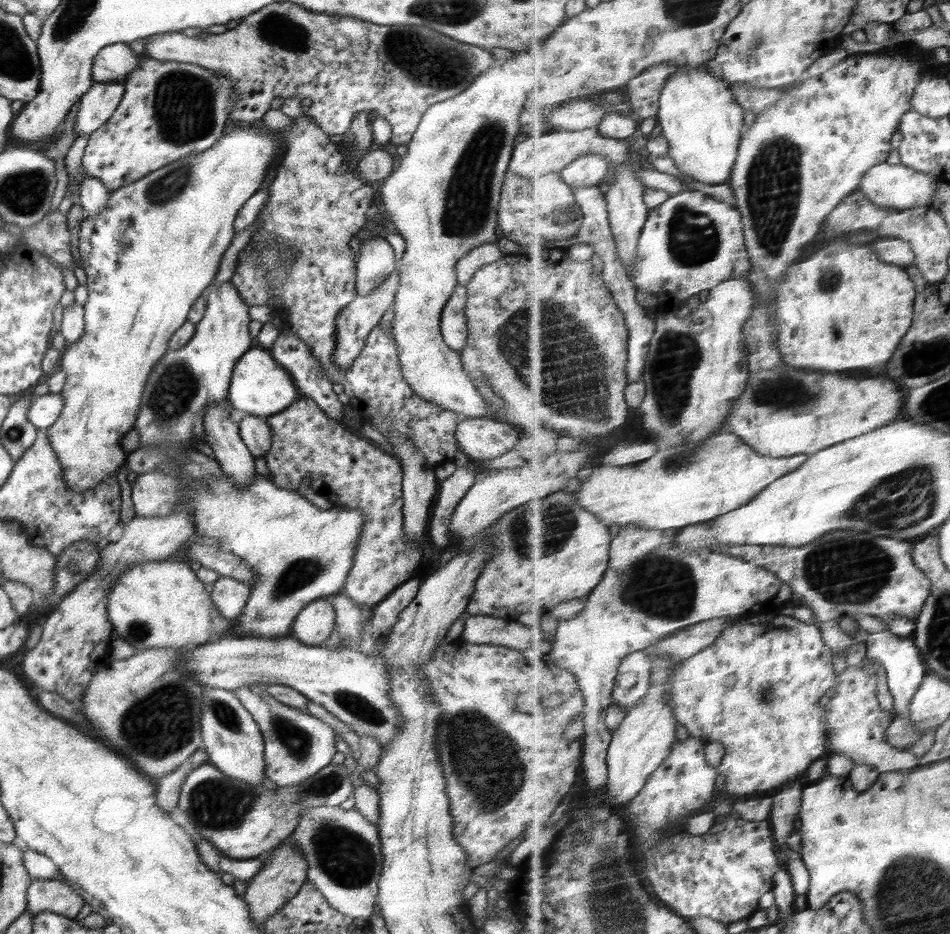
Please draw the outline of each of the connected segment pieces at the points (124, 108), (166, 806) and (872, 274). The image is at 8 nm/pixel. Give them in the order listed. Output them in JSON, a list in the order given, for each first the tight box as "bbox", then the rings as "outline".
[{"bbox":[82,54,237,190],"outline":[[[141,54],[140,65],[123,82],[125,90],[114,113],[100,128],[89,134],[82,157],[82,170],[111,190],[140,180],[190,153],[200,153],[214,145],[224,132],[224,124],[237,93],[230,79],[204,67],[174,61],[159,61]]]},{"bbox":[155,759,197,813],"outline":[[[186,759],[175,770],[155,780],[157,786],[157,806],[161,810],[169,813],[171,809],[177,806],[181,787],[184,785],[188,774],[196,767],[197,765],[190,763],[190,759]]]},{"bbox":[776,235,917,372],"outline":[[[849,235],[837,237],[832,244],[792,265],[790,272],[784,276],[783,288],[779,290],[776,305],[776,322],[784,361],[793,369],[846,372],[848,368],[862,368],[870,372],[882,372],[902,344],[902,338],[911,333],[915,323],[917,298],[914,280],[905,267],[880,259],[880,253],[872,242],[850,242]]]}]

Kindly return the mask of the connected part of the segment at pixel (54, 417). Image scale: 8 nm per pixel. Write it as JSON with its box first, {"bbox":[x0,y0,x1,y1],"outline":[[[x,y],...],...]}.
{"bbox":[28,393,64,429],"outline":[[[60,393],[32,395],[32,404],[28,408],[28,420],[36,429],[48,429],[58,420],[64,408],[64,401]]]}

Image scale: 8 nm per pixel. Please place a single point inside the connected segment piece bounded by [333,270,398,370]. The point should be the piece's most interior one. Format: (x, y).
(359, 318)

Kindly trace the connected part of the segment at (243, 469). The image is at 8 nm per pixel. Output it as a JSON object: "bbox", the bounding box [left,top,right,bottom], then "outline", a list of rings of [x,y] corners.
{"bbox":[203,406,258,486],"outline":[[[208,406],[203,418],[203,430],[205,436],[203,442],[212,448],[216,460],[219,462],[224,474],[228,474],[234,480],[234,486],[248,486],[258,472],[254,470],[255,456],[241,440],[239,426],[235,418],[231,418],[231,406]]]}

